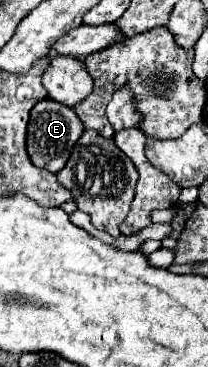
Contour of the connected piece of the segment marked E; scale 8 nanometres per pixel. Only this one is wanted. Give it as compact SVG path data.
M43 99L31 109L31 119L27 127L27 153L31 155L31 161L37 167L47 167L47 171L59 173L65 167L71 149L81 137L81 133L83 133L83 123L79 123L79 117L71 107L55 103L51 99Z

